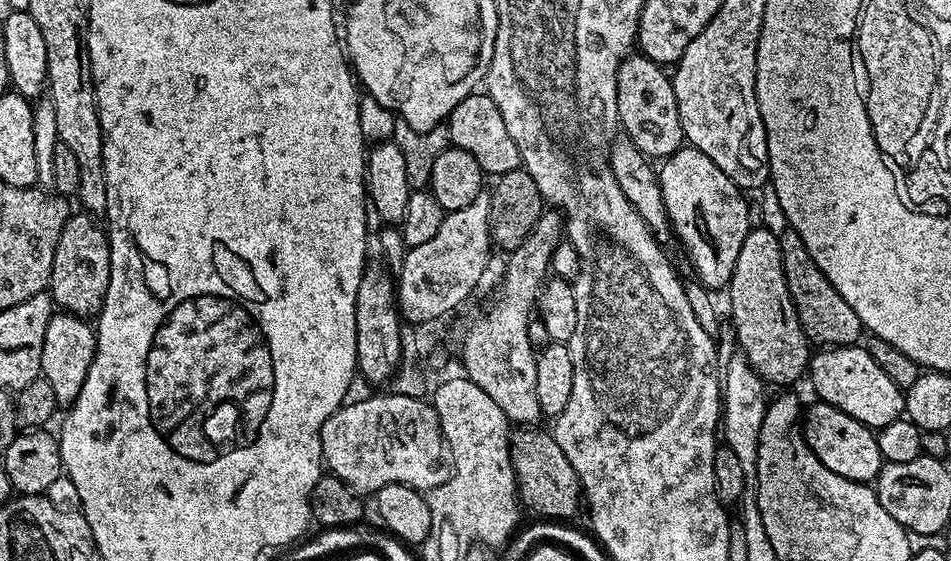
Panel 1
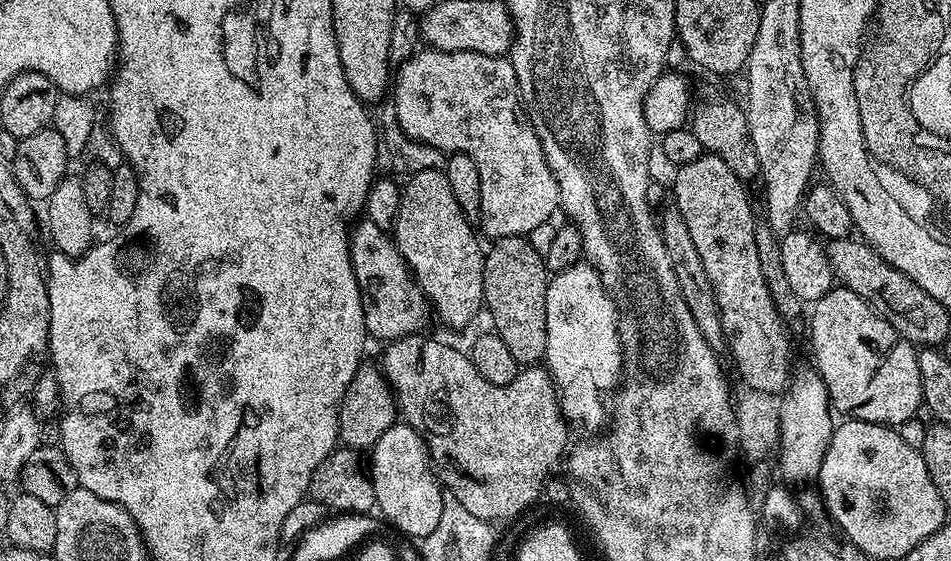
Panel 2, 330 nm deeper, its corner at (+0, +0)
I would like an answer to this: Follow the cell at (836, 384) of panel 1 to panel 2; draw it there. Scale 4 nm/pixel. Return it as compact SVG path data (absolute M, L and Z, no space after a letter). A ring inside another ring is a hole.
M834 286L822 299L811 305L812 321L808 324L808 340L812 343L814 370L828 391L831 407L841 417L898 426L913 419L924 402L922 378L916 357L917 349L895 332L894 326L867 304L858 294L843 286Z

